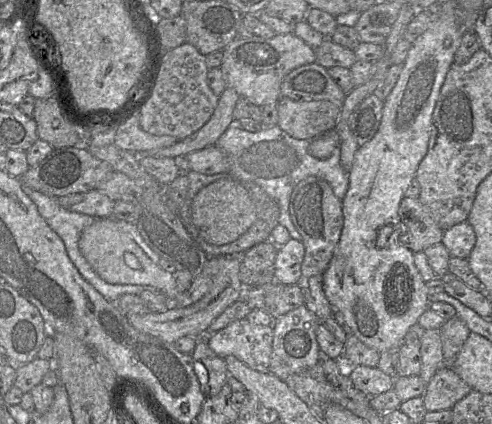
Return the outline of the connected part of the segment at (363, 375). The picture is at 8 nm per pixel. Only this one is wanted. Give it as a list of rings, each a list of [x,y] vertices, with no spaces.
[[[364,365],[349,367],[348,376],[354,386],[370,397],[392,390],[394,387],[395,378],[387,375],[378,367]]]

